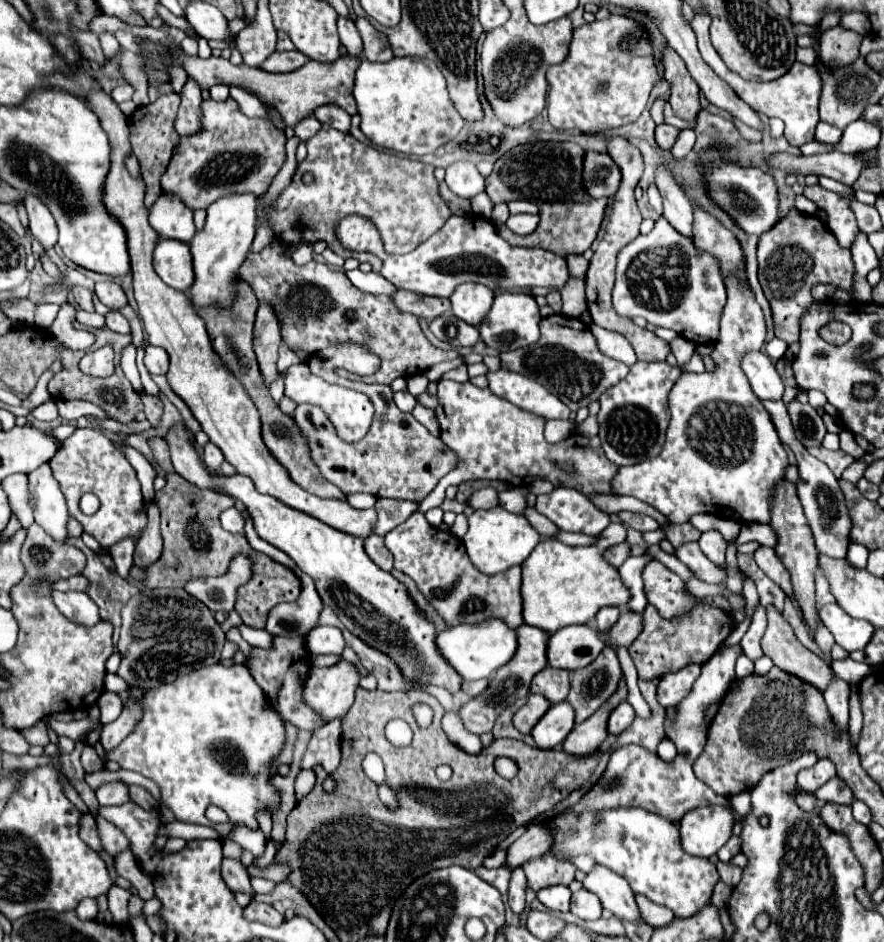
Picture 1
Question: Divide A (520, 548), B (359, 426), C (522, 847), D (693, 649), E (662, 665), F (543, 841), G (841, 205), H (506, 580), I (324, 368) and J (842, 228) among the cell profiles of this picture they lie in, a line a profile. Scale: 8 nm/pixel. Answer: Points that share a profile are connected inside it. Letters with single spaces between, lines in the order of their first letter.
A
B
C F
D E
G J
H
I

